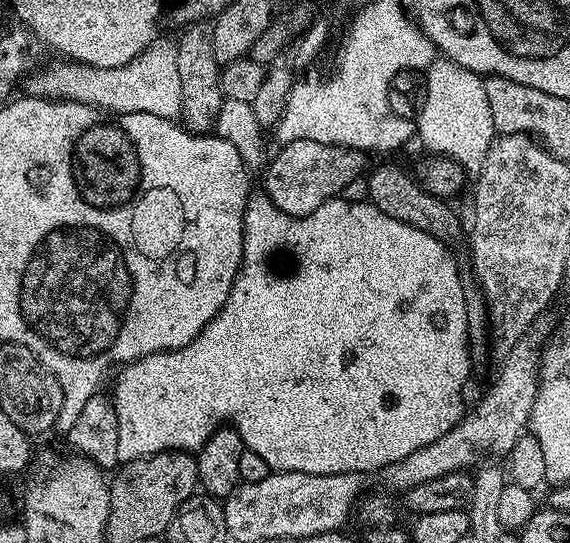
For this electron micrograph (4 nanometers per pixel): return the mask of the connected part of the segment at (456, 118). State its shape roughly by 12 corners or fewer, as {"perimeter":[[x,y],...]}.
{"perimeter":[[444,57],[425,71],[424,147],[483,149],[497,136],[484,78]]}

